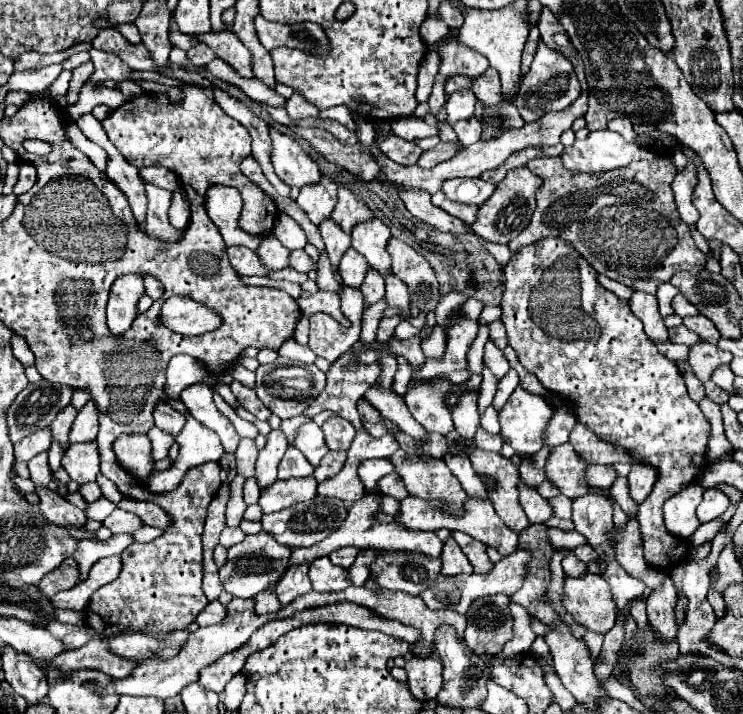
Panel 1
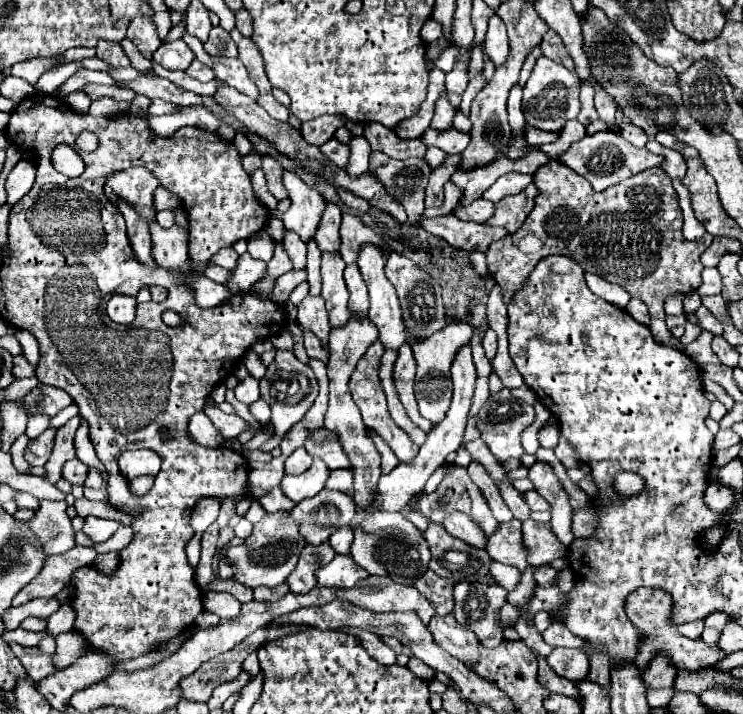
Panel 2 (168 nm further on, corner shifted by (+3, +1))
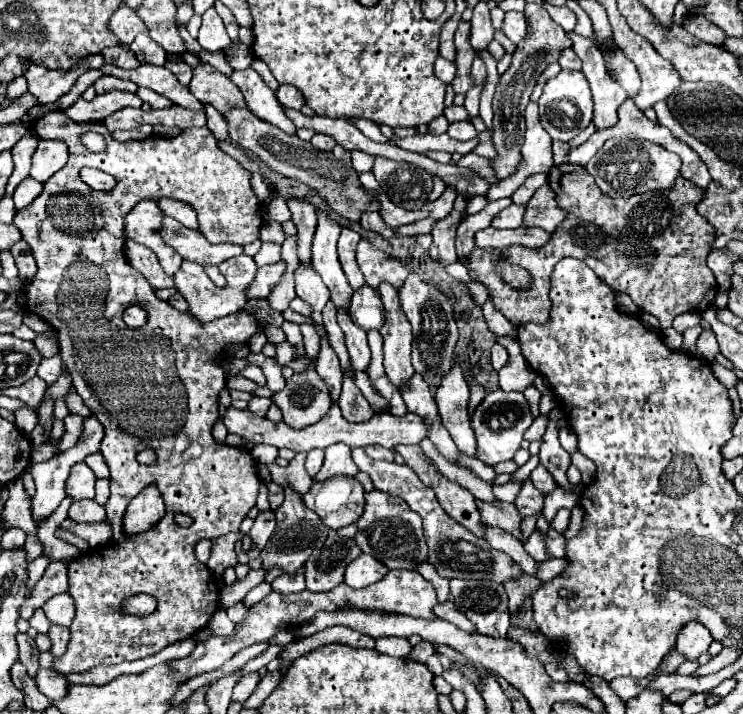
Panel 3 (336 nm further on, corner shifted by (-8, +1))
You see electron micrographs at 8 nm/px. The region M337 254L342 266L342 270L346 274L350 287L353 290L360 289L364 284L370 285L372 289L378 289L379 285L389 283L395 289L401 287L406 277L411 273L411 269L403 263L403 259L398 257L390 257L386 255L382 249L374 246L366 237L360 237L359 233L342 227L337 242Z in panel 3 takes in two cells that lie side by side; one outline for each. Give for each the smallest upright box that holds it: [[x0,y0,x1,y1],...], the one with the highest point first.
[[337,227,365,290],[356,237,412,289]]

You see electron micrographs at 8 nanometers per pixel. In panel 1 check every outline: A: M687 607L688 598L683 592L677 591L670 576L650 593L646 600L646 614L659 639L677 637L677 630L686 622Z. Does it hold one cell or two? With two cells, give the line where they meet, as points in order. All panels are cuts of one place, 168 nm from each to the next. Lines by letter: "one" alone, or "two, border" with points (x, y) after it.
A: two, border (677, 591), (674, 620), (679, 628)

